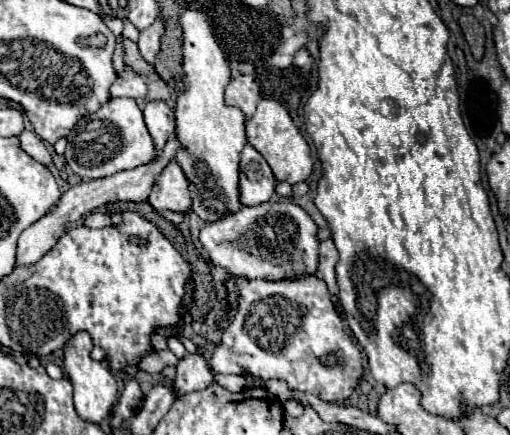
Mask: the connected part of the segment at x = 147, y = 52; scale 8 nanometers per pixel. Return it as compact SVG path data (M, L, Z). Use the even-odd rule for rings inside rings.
M155 19L155 23L147 29L143 29L139 35L139 41L137 41L139 53L149 65L153 65L153 61L155 61L155 55L157 55L159 45L161 45L161 35L163 35L161 19Z

